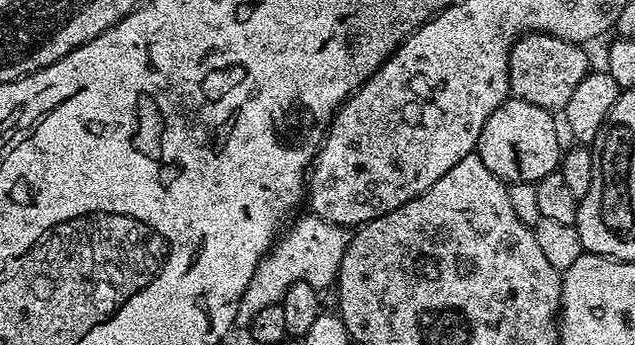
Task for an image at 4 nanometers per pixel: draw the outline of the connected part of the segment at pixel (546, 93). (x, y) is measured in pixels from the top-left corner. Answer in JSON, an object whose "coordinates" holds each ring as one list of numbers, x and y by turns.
{"coordinates":[[530,32,520,37,508,56,508,87,517,100,525,100,534,106,542,106,547,112,555,113,570,102,578,82,590,71,588,56,579,44,554,38,545,32]]}

